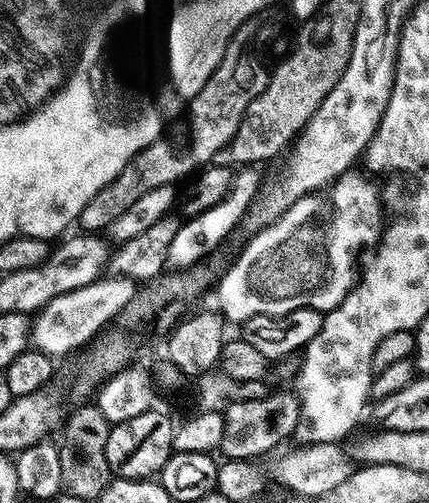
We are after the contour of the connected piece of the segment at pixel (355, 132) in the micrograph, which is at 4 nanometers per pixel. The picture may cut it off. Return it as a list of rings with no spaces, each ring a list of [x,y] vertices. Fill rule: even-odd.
[[[385,19],[385,23],[381,23],[381,35],[361,35],[361,39],[355,39],[351,61],[339,85],[331,89],[323,105],[319,105],[309,124],[297,136],[288,152],[289,164],[270,187],[268,184],[264,188],[263,199],[265,195],[266,201],[273,203],[275,212],[285,212],[305,195],[324,192],[352,168],[349,166],[356,159],[358,162],[364,156],[393,92],[401,29],[389,27],[389,19]],[[385,31],[389,31],[389,35],[385,35]]]

